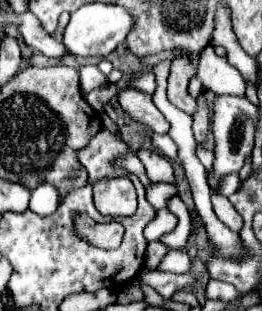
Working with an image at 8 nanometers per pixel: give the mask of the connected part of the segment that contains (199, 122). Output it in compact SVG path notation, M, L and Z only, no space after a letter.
M205 96L197 98L197 102L201 104L201 108L193 116L193 132L195 132L195 140L201 144L201 142L205 142L205 136L209 130L209 104L207 104Z

